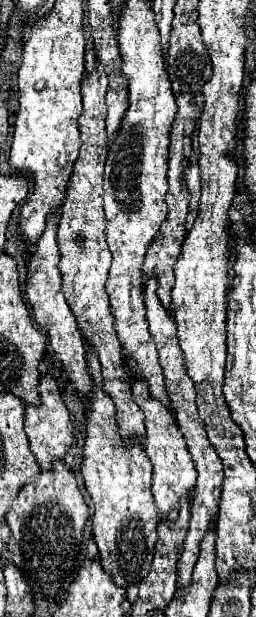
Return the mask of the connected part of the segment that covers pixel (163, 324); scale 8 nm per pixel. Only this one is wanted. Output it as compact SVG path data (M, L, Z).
M149 277L149 281L145 281L145 309L147 309L147 321L149 321L149 331L153 335L153 341L157 345L159 351L159 363L163 367L165 373L165 389L167 395L171 399L179 429L187 441L187 449L195 461L195 469L197 469L197 483L193 489L193 499L191 499L191 523L187 529L187 537L183 541L183 553L179 559L179 579L177 579L177 587L179 585L189 585L191 583L191 569L197 563L199 557L199 543L205 535L205 531L209 529L209 523L217 517L219 513L219 497L221 497L221 483L223 483L223 465L219 461L219 455L211 449L211 443L207 441L207 433L205 433L205 425L197 413L197 405L195 405L195 389L193 383L185 371L185 363L183 363L183 353L181 347L177 343L177 329L175 329L175 317L171 315L169 309L165 309L161 305L161 301L157 301L157 277Z

